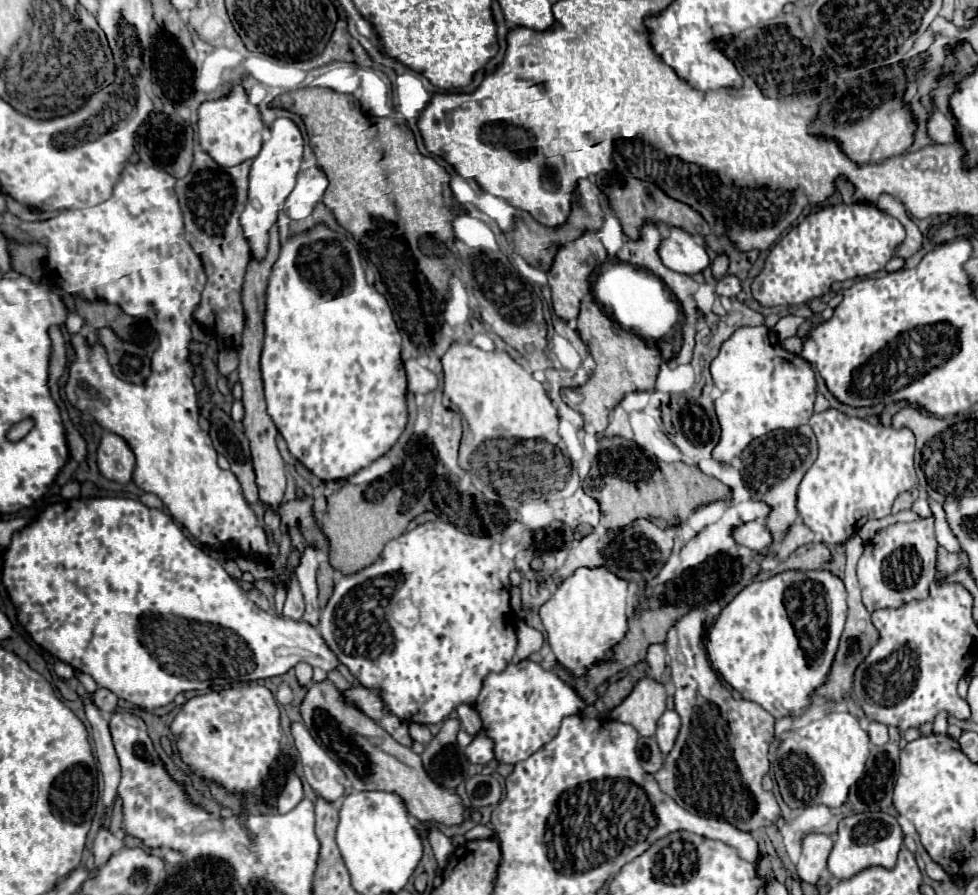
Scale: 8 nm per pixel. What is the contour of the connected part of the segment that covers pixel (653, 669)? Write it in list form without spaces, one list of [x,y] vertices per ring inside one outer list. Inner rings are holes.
[[[662,644],[650,646],[646,662],[650,664],[650,678],[656,682],[662,682],[662,674],[666,670],[666,648]]]

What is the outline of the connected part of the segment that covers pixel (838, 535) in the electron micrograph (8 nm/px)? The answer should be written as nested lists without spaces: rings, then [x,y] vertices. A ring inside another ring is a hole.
[[[828,408],[810,418],[810,426],[818,438],[818,458],[804,474],[798,488],[798,516],[802,522],[818,534],[828,546],[844,544],[854,532],[860,518],[884,518],[890,514],[898,494],[906,490],[920,490],[914,470],[914,434],[908,428],[892,428],[882,424],[870,424],[868,420],[846,416],[836,408]]]

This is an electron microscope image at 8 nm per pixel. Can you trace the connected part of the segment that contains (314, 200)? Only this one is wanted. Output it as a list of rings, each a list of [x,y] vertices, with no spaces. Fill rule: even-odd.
[[[320,166],[300,170],[298,180],[296,180],[296,188],[286,198],[284,212],[292,220],[302,220],[302,218],[310,216],[314,206],[322,200],[326,186],[328,186],[328,178]]]

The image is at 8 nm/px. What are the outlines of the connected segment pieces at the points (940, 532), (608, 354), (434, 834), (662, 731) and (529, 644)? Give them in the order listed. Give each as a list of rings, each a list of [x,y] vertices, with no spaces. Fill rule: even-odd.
[[[930,502],[930,508],[934,512],[934,518],[936,518],[936,540],[942,548],[946,548],[948,552],[952,554],[960,554],[962,548],[960,548],[960,542],[956,538],[956,534],[952,532],[948,520],[946,520],[946,512],[942,508],[942,504],[938,502]]]
[[[586,296],[580,306],[578,332],[584,344],[590,348],[592,358],[596,360],[596,370],[590,380],[576,390],[562,390],[562,398],[574,410],[580,410],[584,416],[584,430],[588,434],[602,434],[608,428],[610,412],[620,404],[628,392],[646,392],[656,388],[656,376],[660,372],[662,356],[658,348],[646,346],[642,338],[632,332],[626,332],[618,322],[610,320],[594,296]]]
[[[430,826],[430,844],[432,844],[432,850],[434,850],[434,854],[436,854],[436,860],[438,860],[440,864],[444,864],[444,868],[446,868],[448,858],[452,856],[452,852],[456,850],[456,846],[452,844],[450,838],[446,838],[446,836],[444,836],[440,830],[436,830],[434,826]]]
[[[666,710],[658,720],[658,728],[656,728],[656,736],[654,736],[662,754],[668,754],[674,748],[678,732],[680,732],[678,714],[674,710]]]
[[[520,622],[518,624],[518,648],[514,654],[514,662],[520,662],[520,660],[528,658],[530,654],[538,652],[542,648],[542,642],[544,642],[544,638],[536,628],[528,626],[526,622]]]

